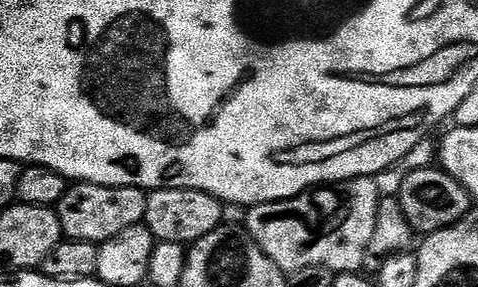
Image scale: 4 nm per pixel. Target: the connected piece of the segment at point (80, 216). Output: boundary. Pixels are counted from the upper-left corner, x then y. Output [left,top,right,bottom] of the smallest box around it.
[57,182,147,245]

